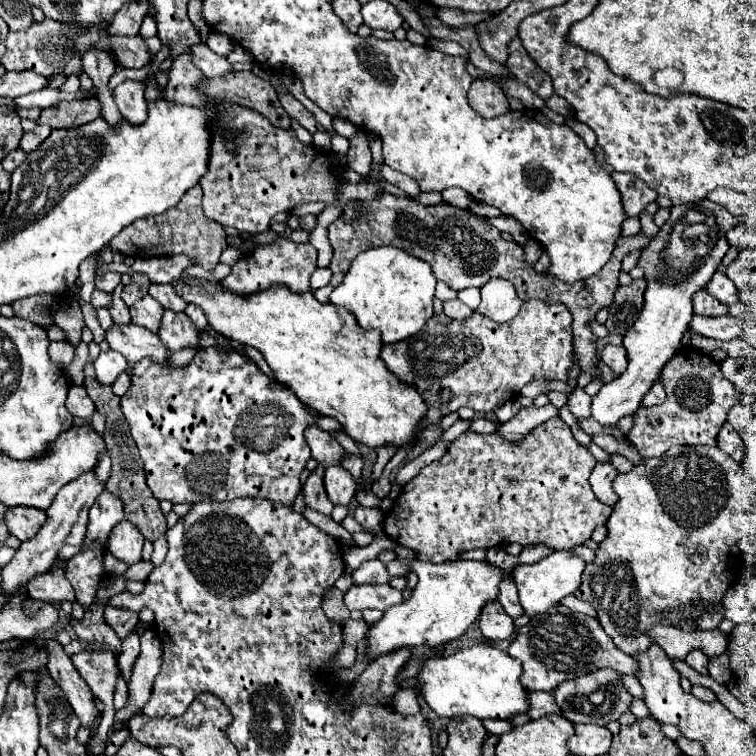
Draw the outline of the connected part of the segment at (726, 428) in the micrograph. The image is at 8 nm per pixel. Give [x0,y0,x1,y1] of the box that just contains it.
[718,422,744,464]

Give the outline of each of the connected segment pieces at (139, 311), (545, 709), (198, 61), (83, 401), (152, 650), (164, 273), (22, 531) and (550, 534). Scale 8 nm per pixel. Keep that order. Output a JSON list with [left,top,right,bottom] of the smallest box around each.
[[130,296,162,332],[530,692,562,718],[194,44,232,78],[66,386,94,420],[114,630,162,722],[96,256,192,284],[4,508,46,540],[382,416,612,564]]

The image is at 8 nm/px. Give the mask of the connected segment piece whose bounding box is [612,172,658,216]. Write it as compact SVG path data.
M612 172L612 180L616 182L616 188L622 194L622 204L624 204L626 216L638 216L650 202L654 202L658 198L658 194L654 190L650 190L634 174Z

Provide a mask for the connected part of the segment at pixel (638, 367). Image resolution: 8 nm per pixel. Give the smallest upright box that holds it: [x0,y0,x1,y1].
[592,198,738,426]

